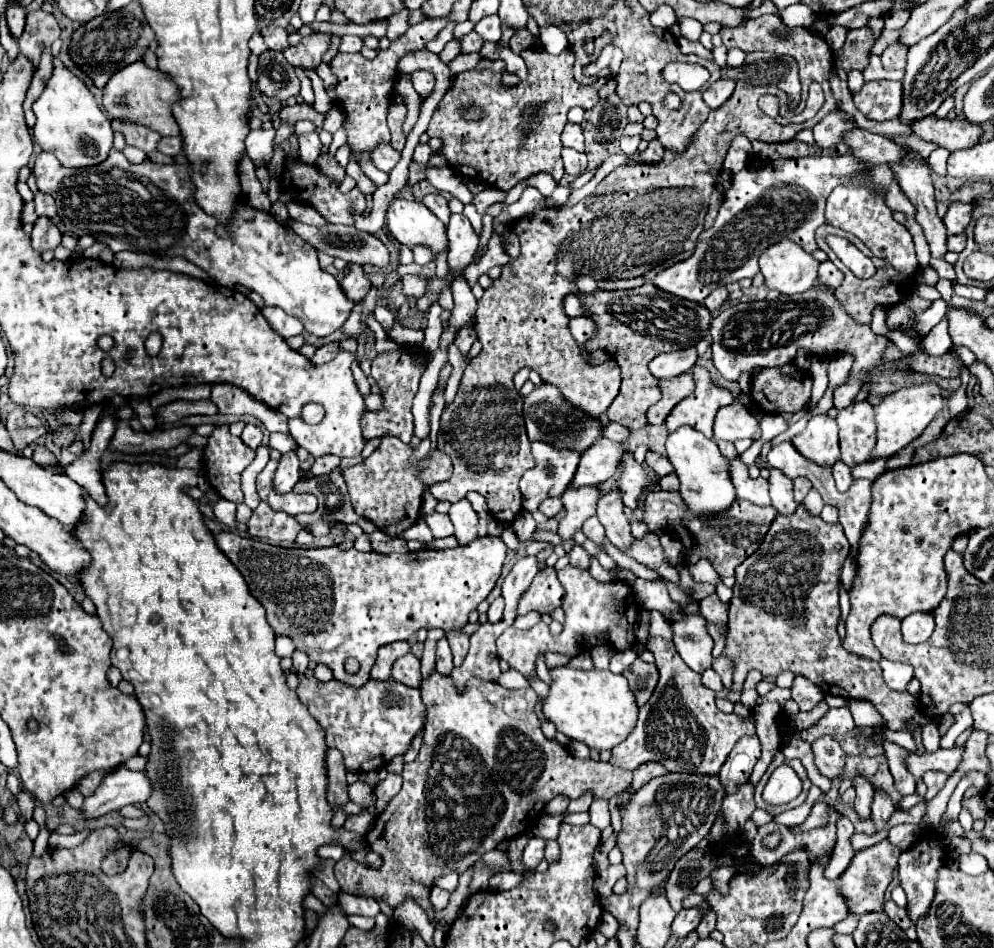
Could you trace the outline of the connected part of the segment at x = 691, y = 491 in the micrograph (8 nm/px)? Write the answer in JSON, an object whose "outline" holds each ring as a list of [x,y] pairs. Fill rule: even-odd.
{"outline":[[[680,427],[668,435],[666,451],[680,479],[680,497],[684,503],[688,503],[692,515],[712,519],[716,513],[724,513],[726,507],[736,501],[736,489],[730,481],[730,461],[718,451],[718,445],[712,439],[700,435],[692,427]]]}

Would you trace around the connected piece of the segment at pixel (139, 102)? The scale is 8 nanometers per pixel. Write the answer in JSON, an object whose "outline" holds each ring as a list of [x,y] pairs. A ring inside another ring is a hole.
{"outline":[[[136,61],[112,75],[104,87],[104,109],[112,117],[128,117],[136,123],[144,123],[160,135],[180,135],[178,123],[172,115],[172,105],[178,101],[178,87],[166,79],[158,69],[148,69],[142,61]]]}

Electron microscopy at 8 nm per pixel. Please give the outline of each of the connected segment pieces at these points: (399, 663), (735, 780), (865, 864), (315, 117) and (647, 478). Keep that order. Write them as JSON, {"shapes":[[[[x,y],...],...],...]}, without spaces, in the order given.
{"shapes":[[[[412,653],[396,659],[392,667],[392,677],[408,687],[420,687],[422,677],[420,677],[420,659],[414,657]]],[[[746,735],[736,743],[726,763],[720,769],[720,779],[728,793],[736,791],[742,783],[748,781],[756,761],[760,759],[760,741],[756,735]]],[[[882,841],[874,847],[862,849],[854,855],[848,869],[836,881],[836,885],[840,887],[840,893],[844,895],[844,899],[848,899],[848,913],[864,915],[864,913],[872,913],[872,911],[884,911],[884,893],[892,881],[892,871],[896,869],[898,857],[902,851],[904,849],[900,849],[888,841]]],[[[302,103],[302,105],[294,105],[294,107],[282,107],[280,109],[280,121],[290,121],[290,123],[296,123],[300,119],[310,119],[314,125],[322,125],[324,123],[324,115],[316,113],[314,107]]],[[[626,453],[624,455],[624,461],[622,461],[622,475],[620,475],[620,481],[618,481],[618,489],[622,491],[624,495],[624,505],[630,507],[630,509],[636,509],[636,501],[638,501],[638,495],[644,487],[648,485],[656,485],[658,483],[658,475],[650,469],[646,473],[646,469],[634,461],[632,453]]]]}

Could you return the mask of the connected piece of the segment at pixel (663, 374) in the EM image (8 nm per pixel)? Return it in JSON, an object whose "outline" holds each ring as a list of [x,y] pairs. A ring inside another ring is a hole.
{"outline":[[[688,347],[684,351],[676,351],[676,353],[662,353],[650,363],[650,371],[658,379],[670,379],[670,377],[690,371],[694,367],[696,359],[698,359],[696,347]]]}

